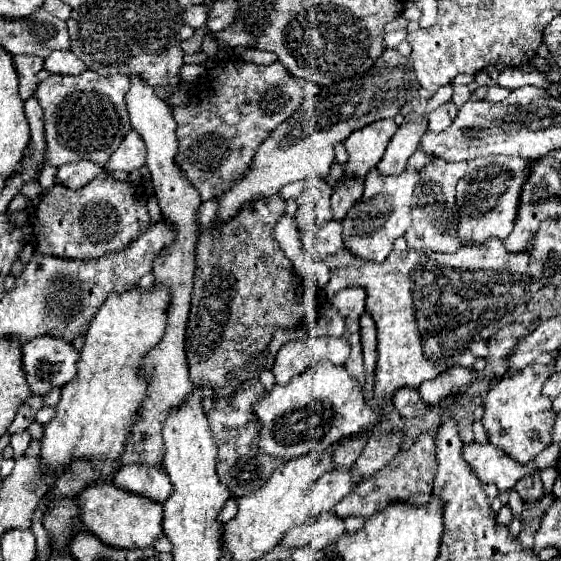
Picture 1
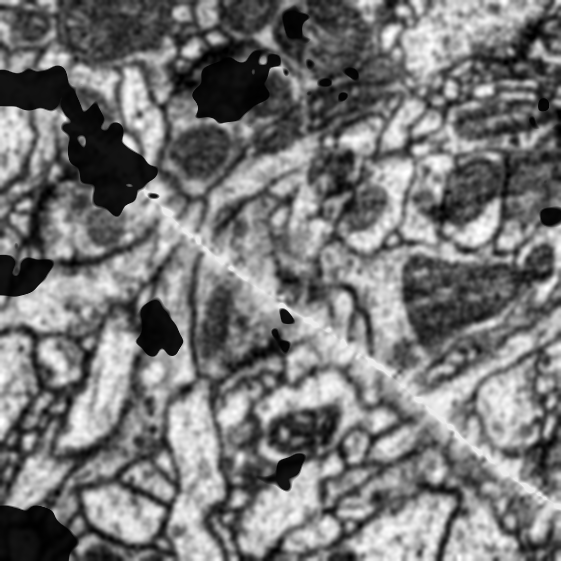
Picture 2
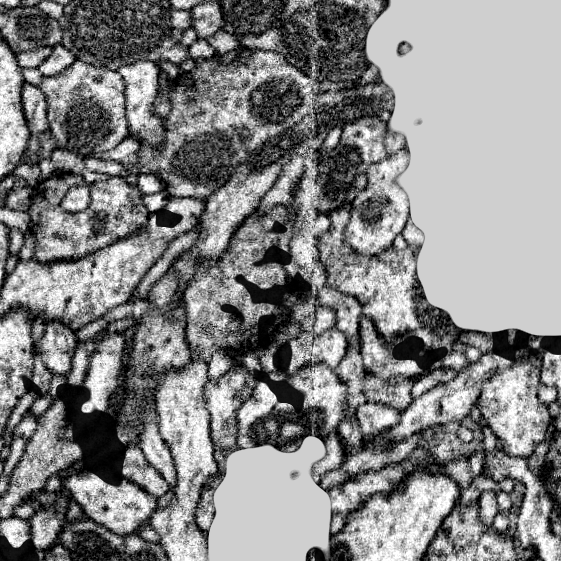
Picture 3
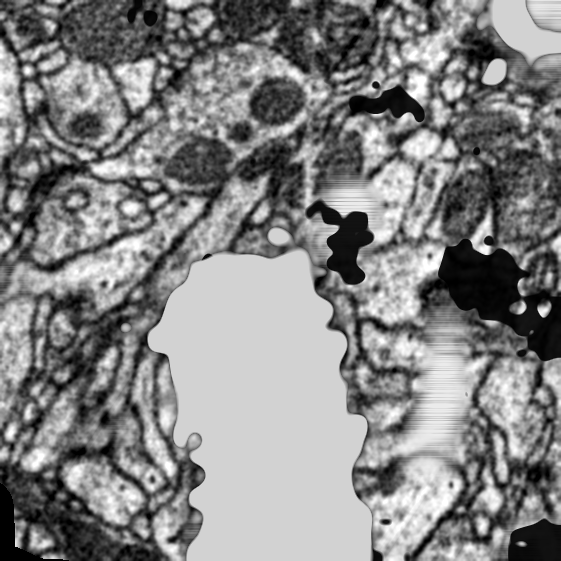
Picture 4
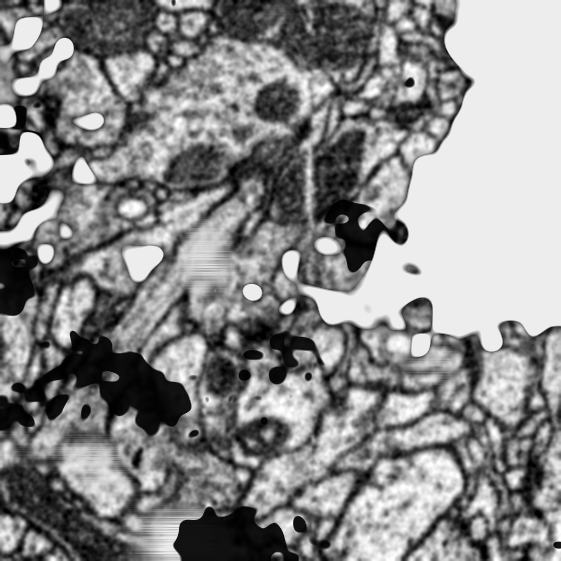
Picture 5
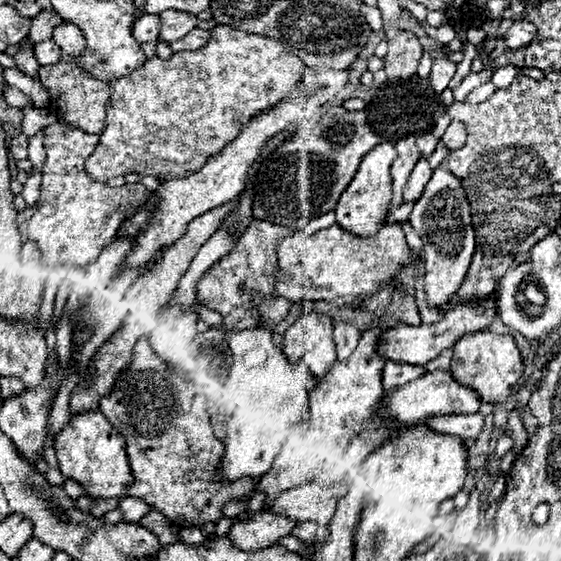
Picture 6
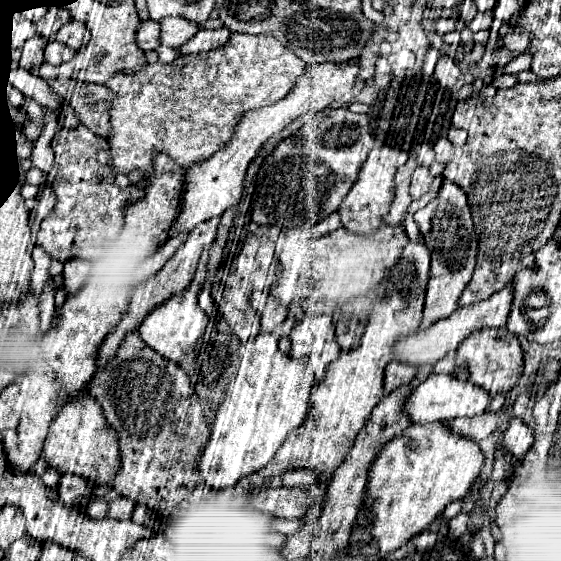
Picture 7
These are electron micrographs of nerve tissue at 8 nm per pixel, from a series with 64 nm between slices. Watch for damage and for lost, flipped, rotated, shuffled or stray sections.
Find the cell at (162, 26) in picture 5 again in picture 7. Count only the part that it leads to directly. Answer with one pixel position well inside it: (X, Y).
(148, 35)

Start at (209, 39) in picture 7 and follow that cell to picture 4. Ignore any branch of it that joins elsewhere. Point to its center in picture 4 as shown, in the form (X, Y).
(184, 51)

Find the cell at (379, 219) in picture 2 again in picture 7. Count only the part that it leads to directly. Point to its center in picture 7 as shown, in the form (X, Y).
(363, 210)

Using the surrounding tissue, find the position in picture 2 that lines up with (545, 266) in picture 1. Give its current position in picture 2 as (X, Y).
(539, 262)

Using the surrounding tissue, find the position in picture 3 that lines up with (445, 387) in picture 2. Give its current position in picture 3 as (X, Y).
(452, 390)

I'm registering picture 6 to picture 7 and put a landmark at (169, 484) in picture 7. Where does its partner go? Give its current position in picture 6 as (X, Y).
(176, 487)

